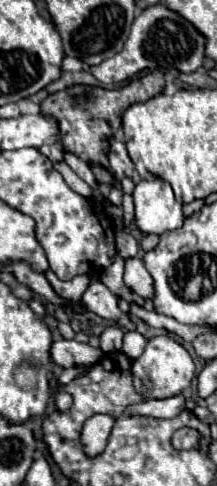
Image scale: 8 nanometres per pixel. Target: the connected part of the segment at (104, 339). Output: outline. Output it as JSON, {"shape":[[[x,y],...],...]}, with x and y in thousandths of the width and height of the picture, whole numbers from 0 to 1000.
{"shape":[[[498,671],[470,691],[461,691],[461,716],[507,728],[507,724],[544,724],[562,716],[562,700],[571,700],[571,683],[525,675],[525,671]]]}

